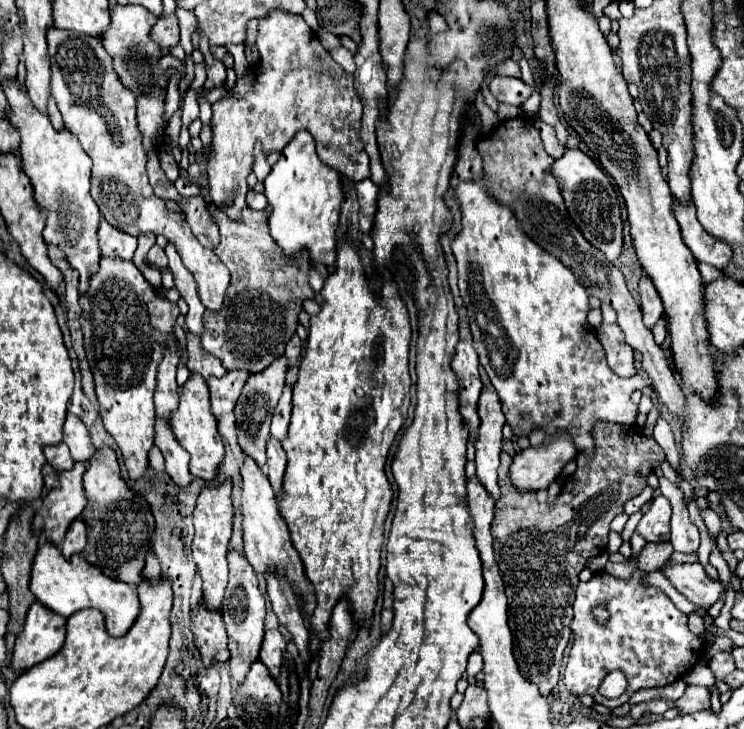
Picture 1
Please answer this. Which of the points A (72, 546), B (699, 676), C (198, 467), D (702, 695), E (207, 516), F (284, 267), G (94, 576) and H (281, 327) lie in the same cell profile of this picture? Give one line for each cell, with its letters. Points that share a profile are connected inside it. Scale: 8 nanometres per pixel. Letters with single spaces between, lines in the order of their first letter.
A
B
C
D
E
F H
G

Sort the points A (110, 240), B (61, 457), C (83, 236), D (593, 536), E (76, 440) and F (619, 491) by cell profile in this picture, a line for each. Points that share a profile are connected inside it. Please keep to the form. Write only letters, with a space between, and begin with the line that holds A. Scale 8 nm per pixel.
A
B
C
D F
E

